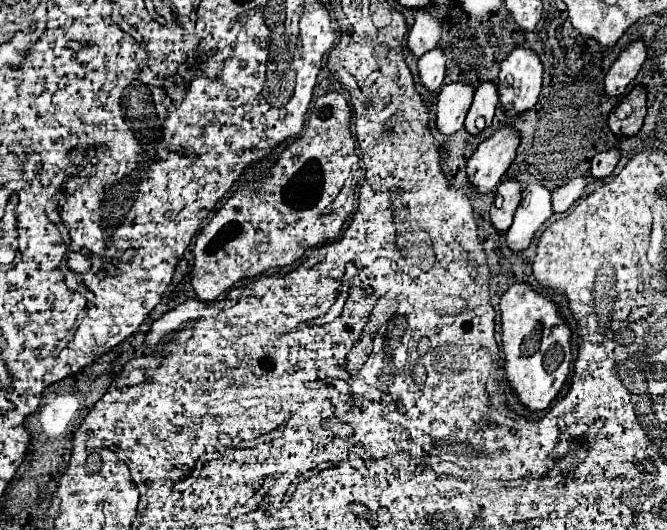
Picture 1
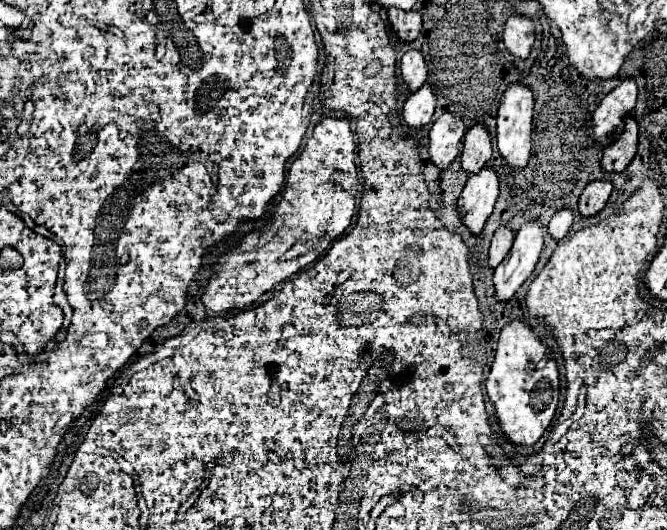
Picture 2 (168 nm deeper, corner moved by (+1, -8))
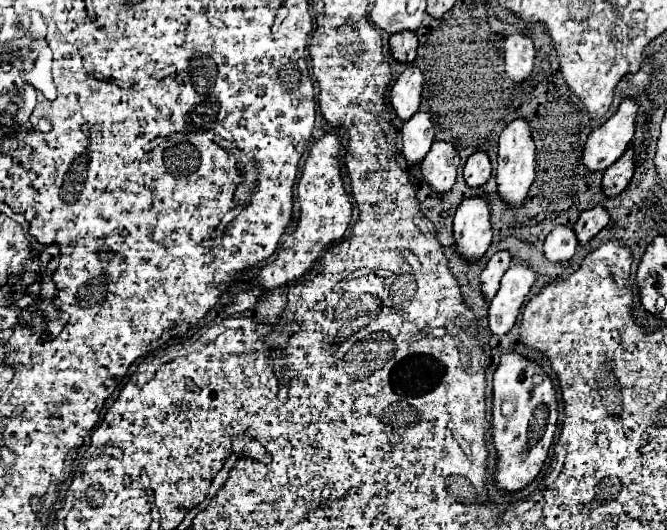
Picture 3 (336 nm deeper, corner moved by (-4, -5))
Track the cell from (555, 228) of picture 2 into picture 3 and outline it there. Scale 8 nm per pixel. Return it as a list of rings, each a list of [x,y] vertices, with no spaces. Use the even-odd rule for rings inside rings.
[[[558,225],[544,241],[544,257],[552,263],[564,263],[570,261],[576,253],[576,235],[570,227]]]

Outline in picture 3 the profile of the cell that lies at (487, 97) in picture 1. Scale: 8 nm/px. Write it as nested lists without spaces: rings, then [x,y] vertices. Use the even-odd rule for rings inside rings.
[[[478,151],[474,153],[466,165],[464,165],[464,181],[468,187],[476,189],[476,187],[482,187],[486,185],[486,181],[490,179],[490,173],[492,173],[492,167],[490,167],[490,159],[486,153]]]

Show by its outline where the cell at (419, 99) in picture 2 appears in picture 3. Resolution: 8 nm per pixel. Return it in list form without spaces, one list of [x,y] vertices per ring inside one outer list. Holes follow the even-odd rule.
[[[418,111],[410,121],[402,125],[402,155],[408,165],[416,165],[424,159],[426,151],[434,143],[434,125],[430,115]]]

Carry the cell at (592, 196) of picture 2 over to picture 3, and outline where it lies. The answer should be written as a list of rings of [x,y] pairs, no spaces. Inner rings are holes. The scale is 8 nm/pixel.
[[[596,205],[590,211],[584,211],[574,225],[578,245],[586,245],[588,241],[592,241],[608,225],[608,219],[610,217],[602,205]]]

